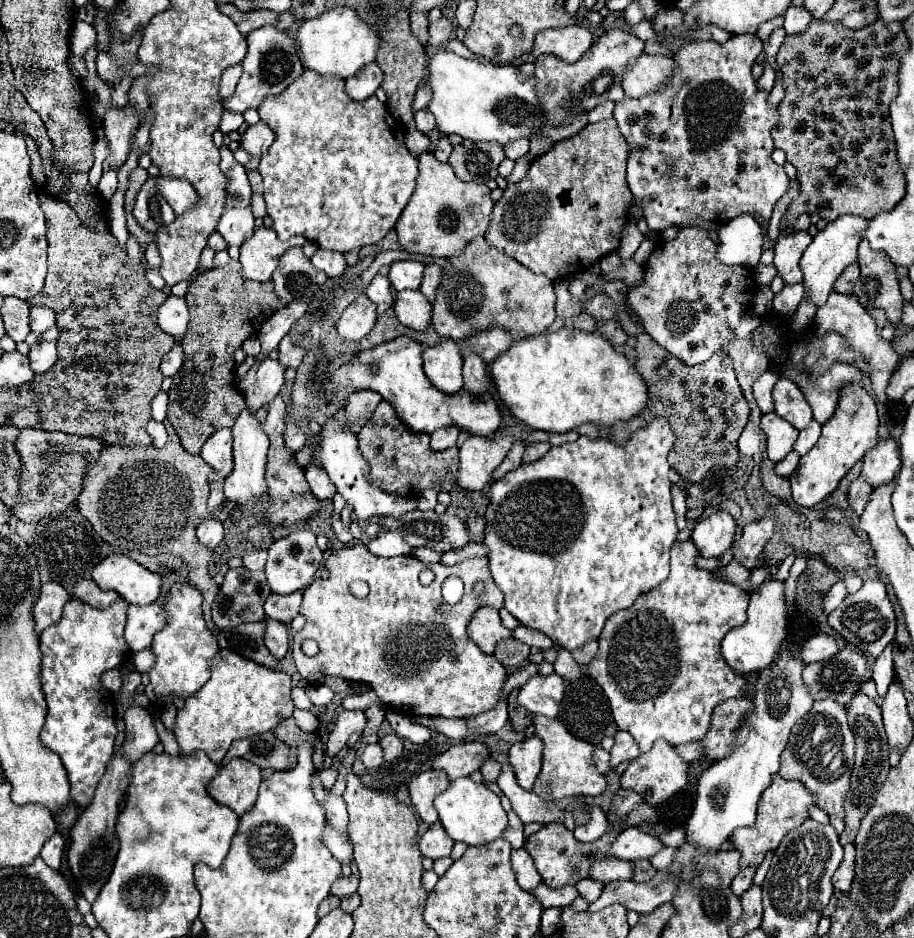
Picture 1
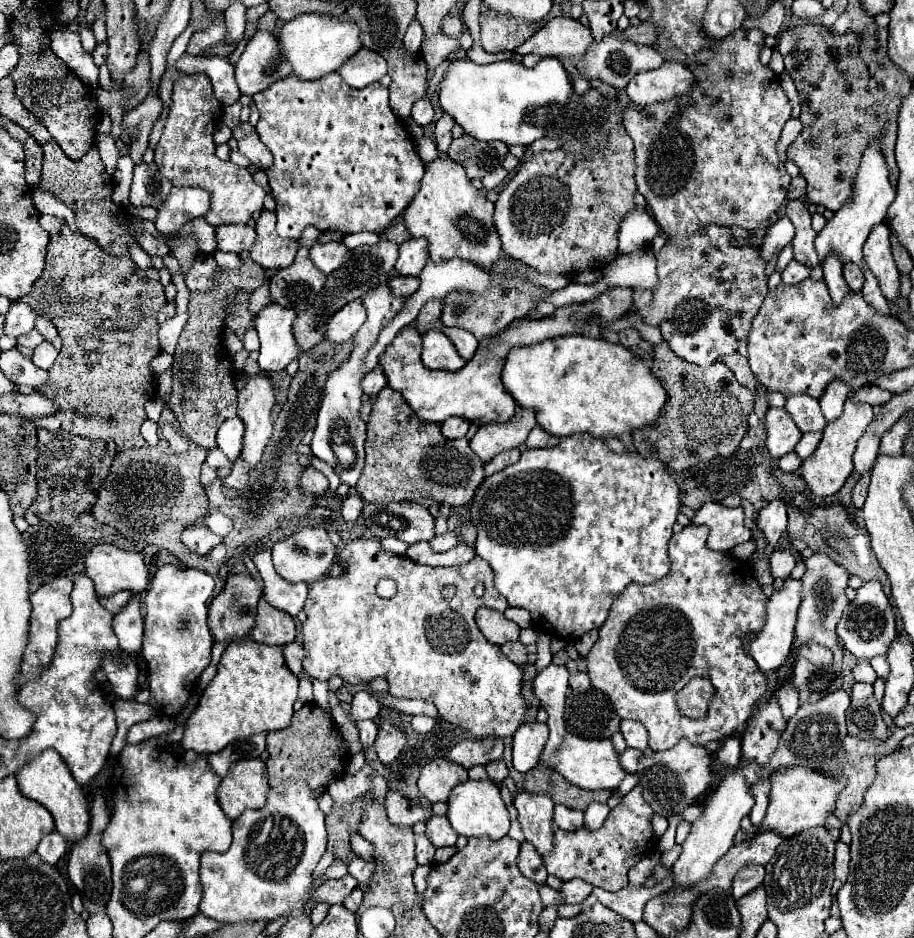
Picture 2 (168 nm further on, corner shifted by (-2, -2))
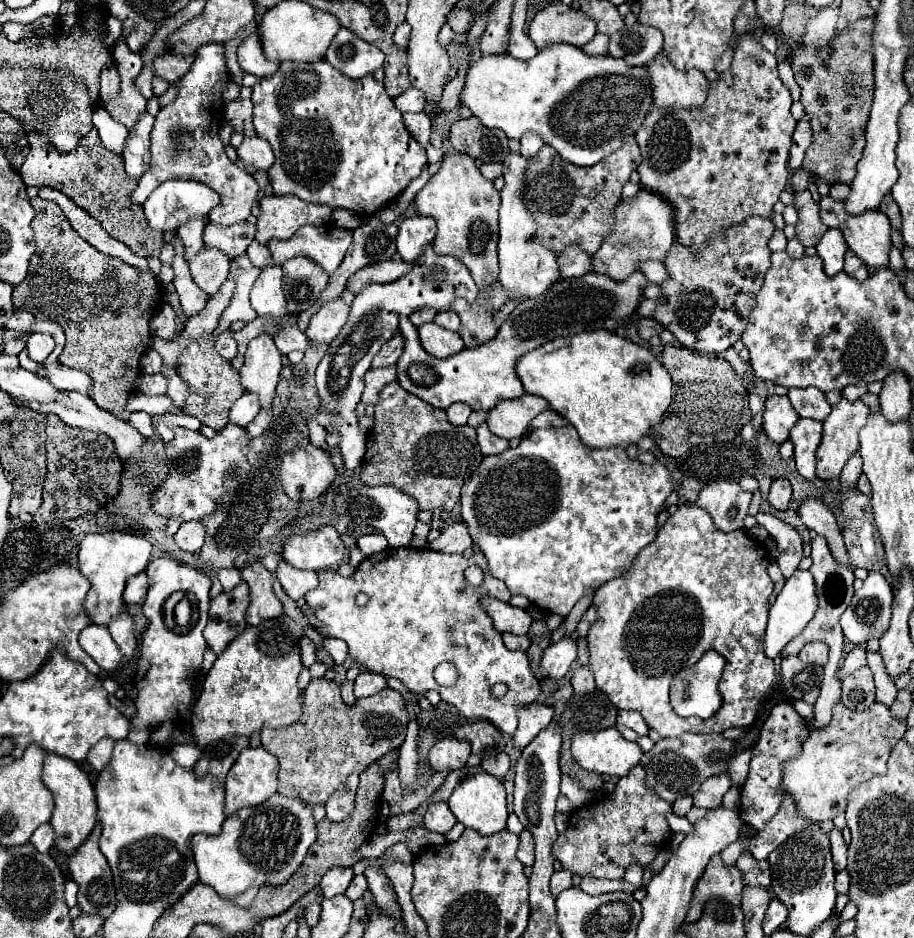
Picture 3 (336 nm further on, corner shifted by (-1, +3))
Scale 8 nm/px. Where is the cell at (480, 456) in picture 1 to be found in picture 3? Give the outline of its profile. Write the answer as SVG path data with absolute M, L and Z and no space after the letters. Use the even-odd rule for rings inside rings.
M523 394L521 398L515 398L515 400L501 400L489 412L487 424L495 436L501 436L505 440L521 438L527 432L529 422L547 408L549 404L545 398Z

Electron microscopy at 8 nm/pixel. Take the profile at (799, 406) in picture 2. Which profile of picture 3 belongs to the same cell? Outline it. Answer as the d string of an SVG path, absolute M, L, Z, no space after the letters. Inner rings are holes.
M791 388L787 396L801 418L825 420L831 412L831 404L819 388Z

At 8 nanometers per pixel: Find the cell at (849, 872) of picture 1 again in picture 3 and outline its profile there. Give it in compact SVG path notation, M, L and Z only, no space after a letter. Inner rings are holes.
M831 830L829 832L829 840L831 840L831 854L833 854L833 862L835 862L835 870L841 872L847 864L847 844L841 836L839 830Z

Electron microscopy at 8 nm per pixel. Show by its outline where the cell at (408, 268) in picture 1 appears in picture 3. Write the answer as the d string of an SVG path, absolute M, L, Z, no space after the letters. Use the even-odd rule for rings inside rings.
M413 214L411 218L403 218L399 222L397 252L405 262L413 264L415 258L421 254L423 246L435 238L435 232L437 232L437 226L431 216Z

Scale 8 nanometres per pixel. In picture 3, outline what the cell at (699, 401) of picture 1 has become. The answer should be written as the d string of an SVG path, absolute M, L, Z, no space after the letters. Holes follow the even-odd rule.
M665 346L661 364L673 378L673 402L667 410L665 420L651 430L651 438L657 442L665 456L685 454L691 446L729 442L741 428L751 420L747 390L739 382L729 362L717 356L705 356L689 348Z

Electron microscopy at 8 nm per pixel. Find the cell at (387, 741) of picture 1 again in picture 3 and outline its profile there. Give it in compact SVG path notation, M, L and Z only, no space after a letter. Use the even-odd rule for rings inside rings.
M313 678L303 692L303 704L305 712L299 722L279 730L263 728L261 742L281 764L279 794L297 796L307 806L325 804L353 772L365 770L405 740L409 716L405 700L397 690L385 688L369 698L357 698L353 706L347 706L335 680Z

